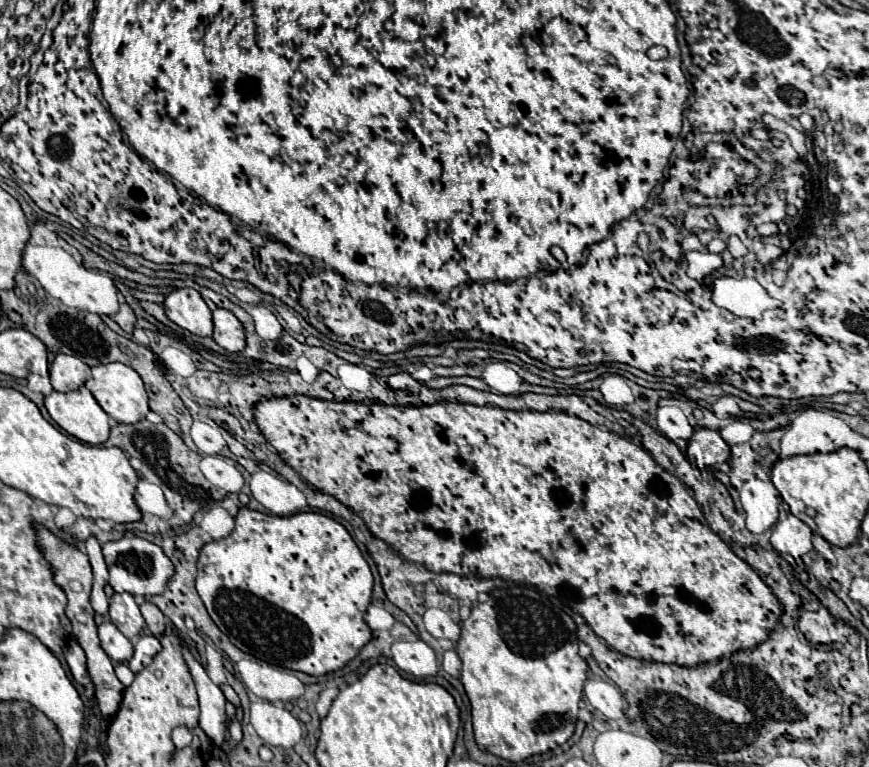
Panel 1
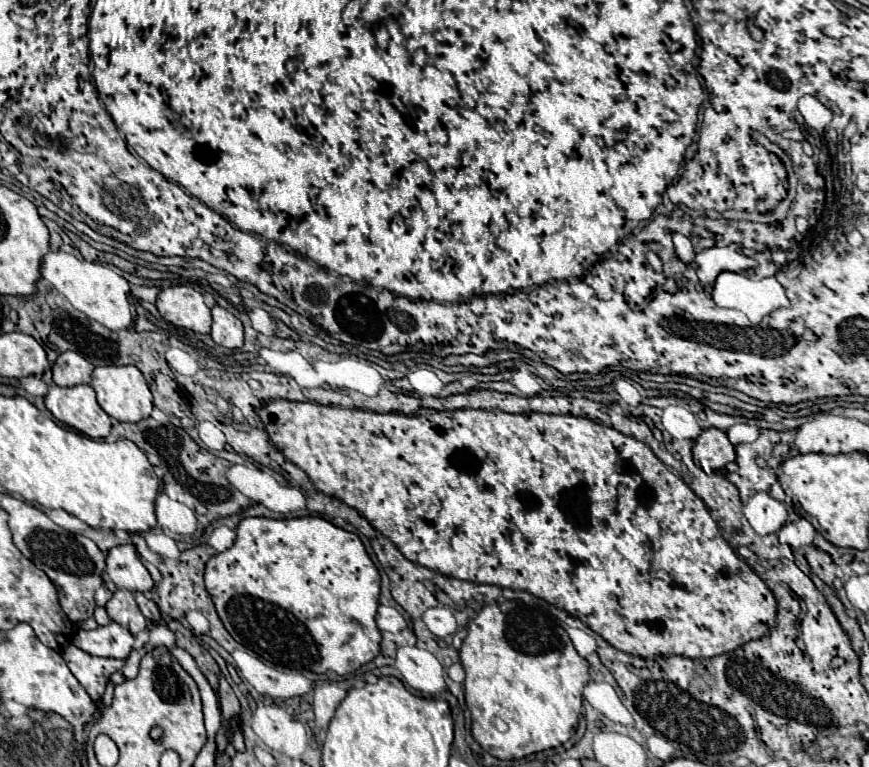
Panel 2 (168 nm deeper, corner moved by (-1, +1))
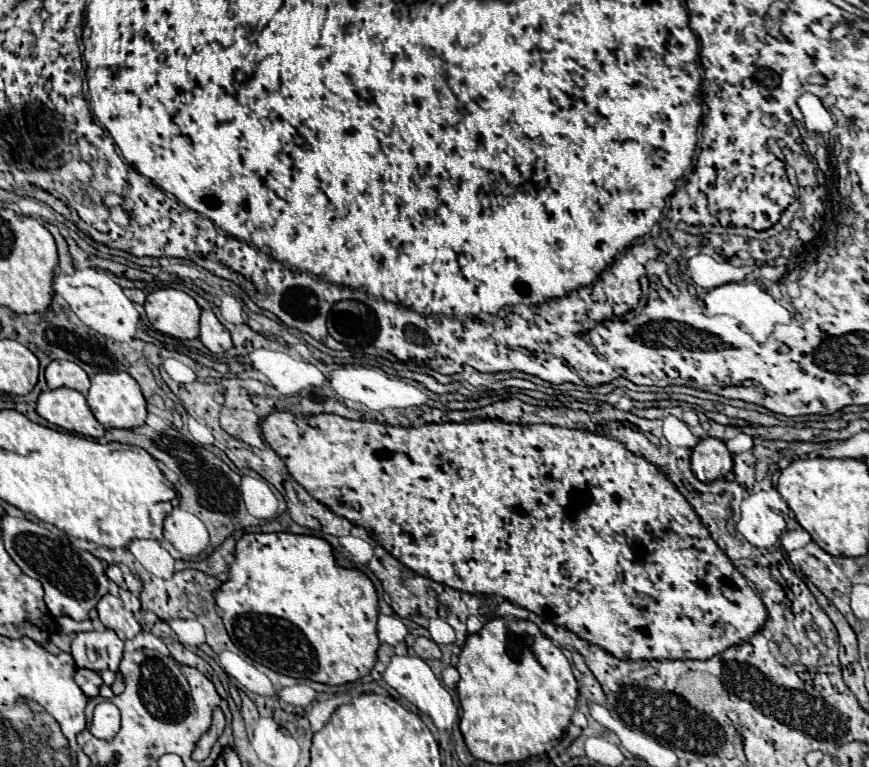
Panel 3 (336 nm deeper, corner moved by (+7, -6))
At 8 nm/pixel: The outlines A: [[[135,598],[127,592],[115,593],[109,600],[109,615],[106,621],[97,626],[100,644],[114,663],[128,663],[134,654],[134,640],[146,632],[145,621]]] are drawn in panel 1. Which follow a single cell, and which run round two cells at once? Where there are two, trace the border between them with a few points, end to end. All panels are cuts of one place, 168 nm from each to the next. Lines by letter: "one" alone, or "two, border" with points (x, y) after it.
A: two, border (107, 619), (120, 630), (132, 642)

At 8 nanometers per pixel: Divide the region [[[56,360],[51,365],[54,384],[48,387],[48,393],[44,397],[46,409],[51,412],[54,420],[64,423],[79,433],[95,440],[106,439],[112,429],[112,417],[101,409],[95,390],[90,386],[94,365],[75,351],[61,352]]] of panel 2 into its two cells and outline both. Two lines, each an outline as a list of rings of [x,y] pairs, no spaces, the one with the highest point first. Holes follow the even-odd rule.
[[[64,351],[52,363],[54,384],[59,387],[74,387],[74,385],[90,384],[93,379],[94,365],[86,361],[75,351]]]
[[[53,384],[48,387],[45,407],[54,420],[91,437],[104,440],[112,429],[112,417],[109,417],[97,402],[95,390],[90,384],[59,387]]]

